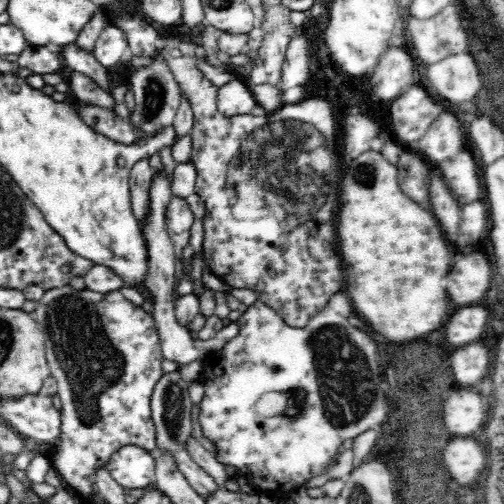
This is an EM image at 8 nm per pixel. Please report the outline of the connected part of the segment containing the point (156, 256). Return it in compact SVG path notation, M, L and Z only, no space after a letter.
M166 169L160 172L155 172L150 186L150 214L146 218L144 224L143 235L148 241L147 248L149 251L149 267L144 278L145 295L150 296L154 301L153 318L158 330L159 343L161 344L161 351L163 352L166 360L172 360L180 366L194 362L194 360L208 360L212 353L220 350L227 342L230 342L234 336L239 334L239 325L237 322L231 322L228 326L224 326L214 338L208 340L194 339L190 334L191 331L188 327L182 327L175 316L175 300L177 295L175 288L177 287L176 278L176 252L174 242L171 236L168 235L166 229L166 210L174 198L173 191L171 190L171 180Z

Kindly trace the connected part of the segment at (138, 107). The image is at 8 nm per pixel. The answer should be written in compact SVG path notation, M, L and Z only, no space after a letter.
M159 50L153 57L150 66L131 69L129 73L131 91L135 98L135 109L131 114L131 120L142 132L156 135L173 123L178 106L180 106L180 100L182 100L181 88Z

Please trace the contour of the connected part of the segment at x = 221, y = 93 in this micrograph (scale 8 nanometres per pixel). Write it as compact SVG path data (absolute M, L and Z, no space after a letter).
M239 76L218 87L216 102L218 111L227 117L252 114L257 104L248 84Z

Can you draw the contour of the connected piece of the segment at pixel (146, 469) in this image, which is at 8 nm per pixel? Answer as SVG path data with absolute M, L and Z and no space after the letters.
M134 444L114 452L106 470L124 488L149 489L156 481L155 453Z

